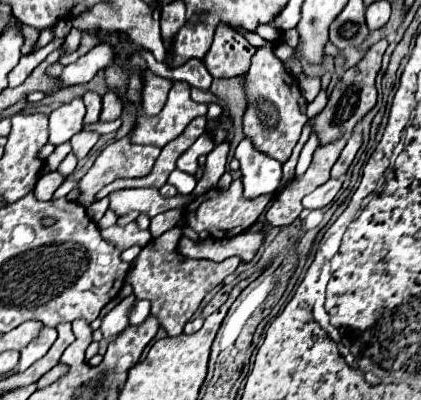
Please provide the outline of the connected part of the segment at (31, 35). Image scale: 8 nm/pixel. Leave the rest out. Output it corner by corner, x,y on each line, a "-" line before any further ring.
18,24
18,28
20,28
20,34
22,34
22,38
24,38
22,56
26,56
26,54
34,52
34,44
36,44
36,40
38,40
38,34
40,34
40,30
36,30
36,28
30,28
30,26
24,26
24,24

